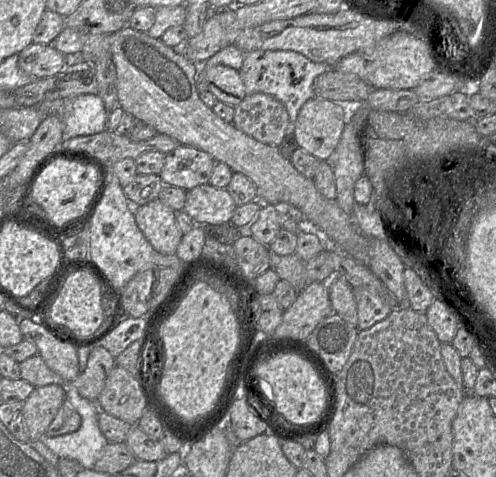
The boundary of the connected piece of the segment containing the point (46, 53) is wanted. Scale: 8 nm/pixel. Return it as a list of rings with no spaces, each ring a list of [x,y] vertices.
[[[31,43],[18,54],[19,68],[37,79],[56,75],[69,60],[51,44]]]

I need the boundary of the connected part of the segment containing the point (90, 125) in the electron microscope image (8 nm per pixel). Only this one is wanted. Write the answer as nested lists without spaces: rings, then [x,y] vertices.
[[[84,94],[73,99],[45,101],[38,107],[47,114],[63,117],[62,141],[94,135],[106,130],[107,109],[98,94]]]

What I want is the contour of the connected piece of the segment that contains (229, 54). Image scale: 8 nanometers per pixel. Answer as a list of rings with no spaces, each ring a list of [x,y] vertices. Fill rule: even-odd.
[[[229,45],[209,59],[200,68],[207,68],[216,65],[231,67],[239,72],[245,85],[246,96],[256,93],[264,93],[275,97],[282,102],[289,115],[289,124],[284,138],[290,138],[294,134],[294,126],[302,106],[314,96],[314,79],[332,69],[326,63],[316,63],[304,55],[290,50],[255,50],[244,53],[234,45]]]

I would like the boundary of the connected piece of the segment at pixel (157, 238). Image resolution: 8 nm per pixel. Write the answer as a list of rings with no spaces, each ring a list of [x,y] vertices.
[[[159,199],[134,207],[135,221],[152,247],[159,253],[174,255],[183,233],[176,222],[176,212]]]

